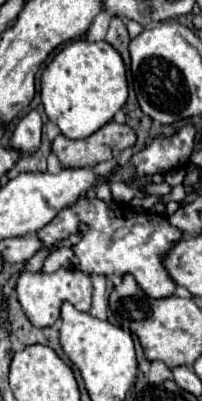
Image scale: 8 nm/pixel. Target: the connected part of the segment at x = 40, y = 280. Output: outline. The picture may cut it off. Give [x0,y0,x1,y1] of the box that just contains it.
[17,267,93,327]

